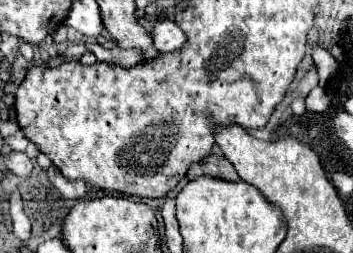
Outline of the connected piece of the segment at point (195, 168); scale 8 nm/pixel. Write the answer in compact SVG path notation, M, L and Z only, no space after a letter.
M208 155L200 163L192 165L188 171L188 179L194 179L198 175L212 175L212 177L220 177L226 181L238 181L240 179L236 169L232 167L232 163L224 155Z

